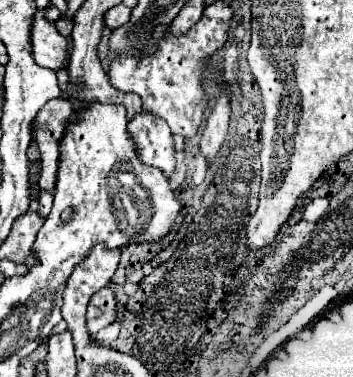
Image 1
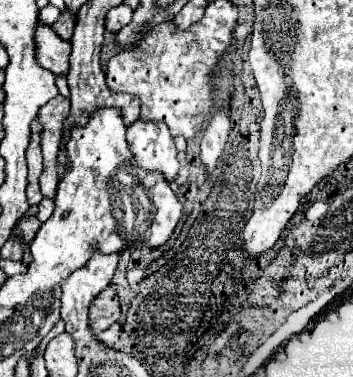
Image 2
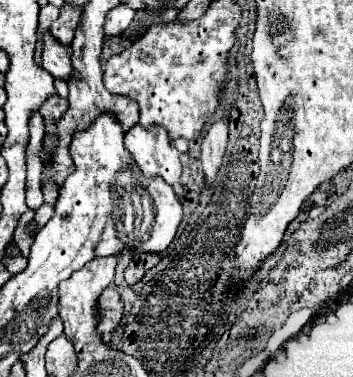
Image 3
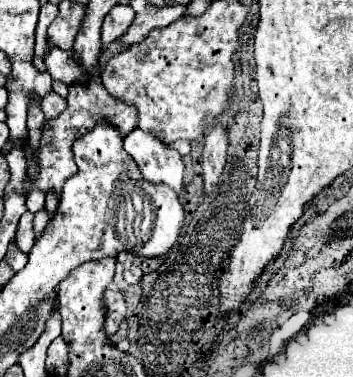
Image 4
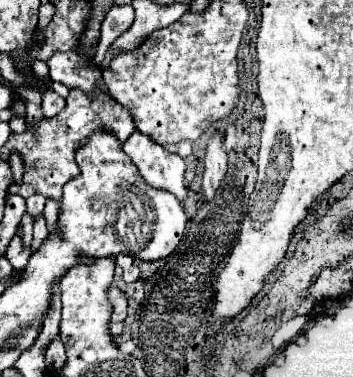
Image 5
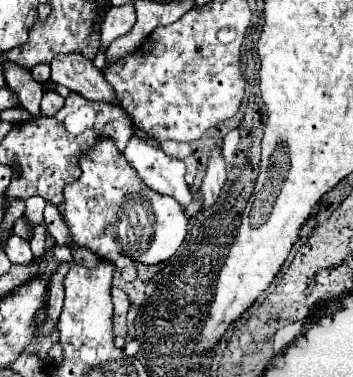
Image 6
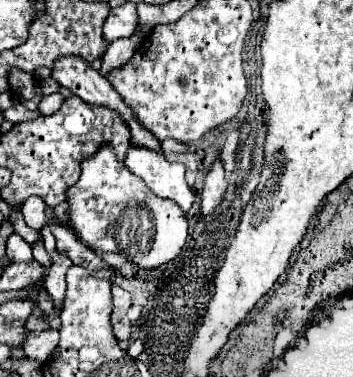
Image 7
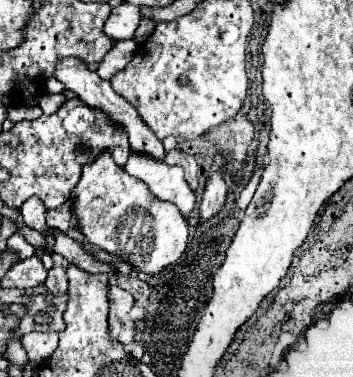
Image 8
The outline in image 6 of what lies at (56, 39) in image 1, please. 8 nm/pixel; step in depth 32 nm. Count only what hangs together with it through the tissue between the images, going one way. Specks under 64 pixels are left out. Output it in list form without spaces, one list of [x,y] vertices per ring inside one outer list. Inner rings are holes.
[[[70,52],[64,56],[54,56],[50,62],[50,80],[58,82],[74,92],[80,92],[88,100],[104,100],[118,104],[112,88],[88,58],[78,52]]]

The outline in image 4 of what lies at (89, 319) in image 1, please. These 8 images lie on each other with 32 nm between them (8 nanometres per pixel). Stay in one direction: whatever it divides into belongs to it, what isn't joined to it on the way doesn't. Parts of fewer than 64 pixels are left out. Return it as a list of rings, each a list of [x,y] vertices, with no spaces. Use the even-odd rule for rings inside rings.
[[[108,288],[104,292],[104,304],[106,304],[106,322],[104,322],[104,332],[110,336],[114,332],[118,332],[120,322],[126,316],[126,302],[122,292],[116,288]]]

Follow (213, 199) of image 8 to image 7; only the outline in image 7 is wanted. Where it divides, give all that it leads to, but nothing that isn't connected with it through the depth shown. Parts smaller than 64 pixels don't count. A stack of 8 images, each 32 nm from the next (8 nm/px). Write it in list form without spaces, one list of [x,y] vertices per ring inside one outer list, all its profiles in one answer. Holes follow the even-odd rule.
[[[214,158],[202,186],[202,214],[210,214],[222,200],[222,194],[226,190],[226,174],[224,174],[224,162],[220,158]]]

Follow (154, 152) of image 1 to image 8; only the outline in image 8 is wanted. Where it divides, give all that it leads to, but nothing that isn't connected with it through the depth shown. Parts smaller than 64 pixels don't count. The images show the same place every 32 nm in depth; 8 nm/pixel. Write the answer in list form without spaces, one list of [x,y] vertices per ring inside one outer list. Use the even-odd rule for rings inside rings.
[[[130,152],[124,170],[144,180],[156,198],[176,204],[184,216],[192,212],[196,196],[184,180],[182,166],[170,166],[164,160],[152,160],[152,156]]]

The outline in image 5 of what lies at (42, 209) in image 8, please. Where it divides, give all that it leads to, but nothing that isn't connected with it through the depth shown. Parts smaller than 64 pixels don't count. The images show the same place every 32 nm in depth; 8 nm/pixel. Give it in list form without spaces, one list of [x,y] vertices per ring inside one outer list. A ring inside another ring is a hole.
[[[34,192],[30,198],[26,198],[26,206],[28,206],[26,212],[32,214],[32,216],[38,216],[42,212],[42,208],[44,208],[44,202],[46,202],[46,198],[42,194]]]

